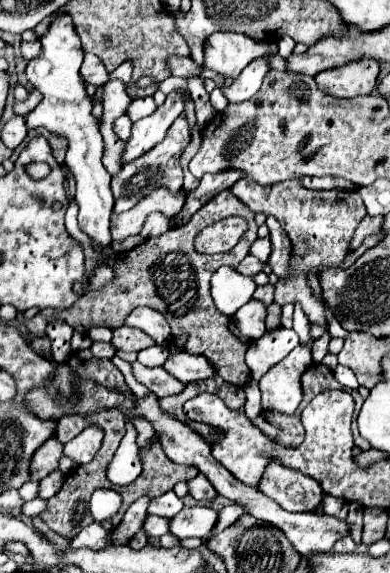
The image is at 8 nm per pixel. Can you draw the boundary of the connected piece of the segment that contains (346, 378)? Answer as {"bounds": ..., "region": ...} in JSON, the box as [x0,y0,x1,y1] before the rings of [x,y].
{"bounds":[334,365,360,389],"region":[[[338,365],[338,367],[334,369],[334,375],[336,375],[336,379],[338,379],[344,387],[350,387],[350,389],[358,389],[358,387],[360,387],[358,381],[356,381],[356,377],[354,377],[354,373],[352,373],[348,367]]]}

